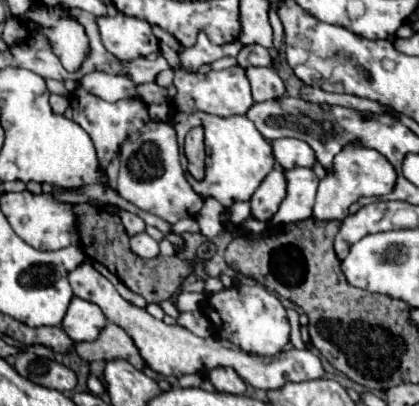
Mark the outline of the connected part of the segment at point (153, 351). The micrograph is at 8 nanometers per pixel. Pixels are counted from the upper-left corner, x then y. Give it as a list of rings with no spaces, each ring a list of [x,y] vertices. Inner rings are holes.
[[[92,260],[82,262],[78,268],[74,268],[68,274],[70,286],[74,290],[74,296],[94,302],[96,306],[100,306],[100,310],[104,312],[106,320],[122,326],[122,330],[126,330],[126,334],[130,334],[130,338],[134,338],[134,344],[138,346],[138,352],[142,354],[142,360],[146,362],[146,366],[162,376],[176,376],[180,378],[182,374],[196,374],[200,372],[200,364],[210,372],[216,366],[222,368],[234,368],[236,374],[252,384],[254,388],[262,388],[262,390],[272,390],[272,388],[282,388],[286,382],[302,382],[302,380],[316,380],[324,374],[322,362],[320,358],[310,352],[310,350],[286,350],[280,352],[276,356],[256,356],[256,354],[248,354],[242,348],[234,346],[228,340],[218,340],[218,338],[200,338],[192,332],[188,332],[182,326],[168,326],[162,320],[150,318],[150,314],[146,314],[144,308],[138,308],[130,302],[126,302],[118,290],[114,290],[114,284],[104,278],[94,266]]]

